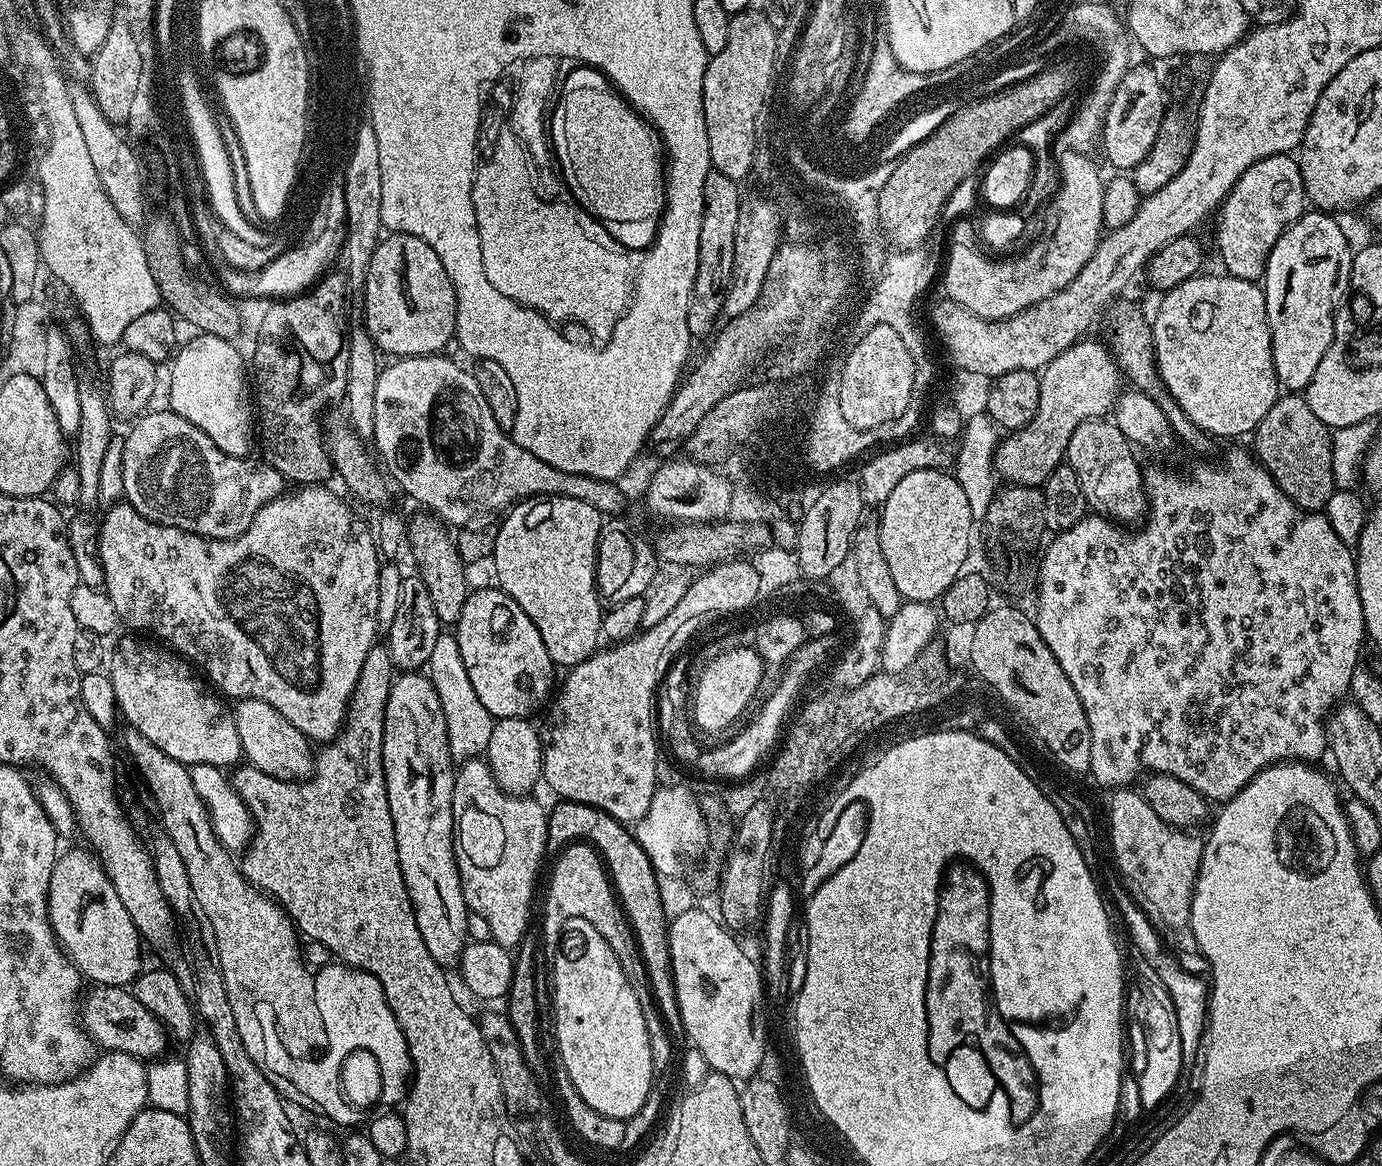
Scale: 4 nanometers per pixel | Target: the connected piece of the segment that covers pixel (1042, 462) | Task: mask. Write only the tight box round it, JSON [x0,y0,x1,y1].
[995,338,1122,488]

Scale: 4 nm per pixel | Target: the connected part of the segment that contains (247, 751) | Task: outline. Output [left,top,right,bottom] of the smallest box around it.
[232,698,314,782]

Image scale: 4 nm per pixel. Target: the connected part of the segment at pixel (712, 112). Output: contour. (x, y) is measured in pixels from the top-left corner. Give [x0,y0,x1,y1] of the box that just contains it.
[702,10,780,182]

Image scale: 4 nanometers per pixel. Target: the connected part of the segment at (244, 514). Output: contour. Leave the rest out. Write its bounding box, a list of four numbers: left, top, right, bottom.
[123,409,286,540]

